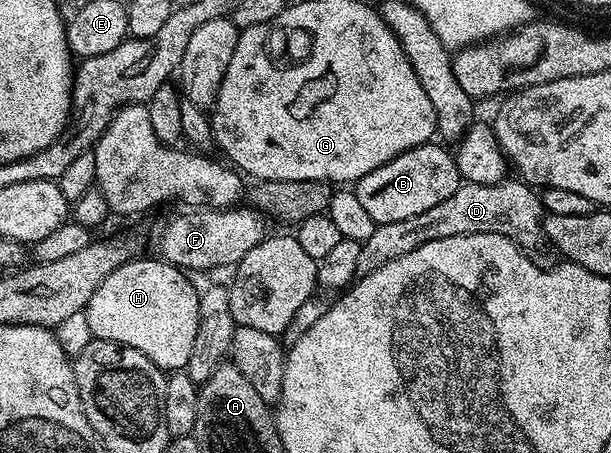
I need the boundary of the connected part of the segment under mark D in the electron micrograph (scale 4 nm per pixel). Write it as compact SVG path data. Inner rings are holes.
M506 178L501 184L490 186L461 183L450 198L415 218L377 224L374 234L360 245L358 273L365 276L378 270L378 266L386 266L386 262L394 262L394 258L402 258L402 254L410 254L410 250L418 250L418 246L426 246L426 242L438 242L438 238L454 238L462 234L502 234L502 238L510 238L510 242L519 246L534 266L555 268L558 253L546 238L545 215L537 189L519 178Z

